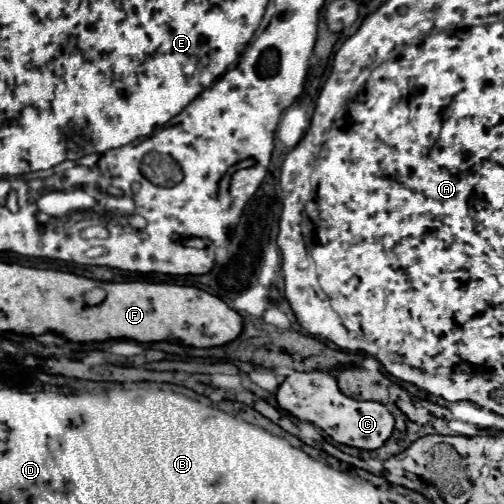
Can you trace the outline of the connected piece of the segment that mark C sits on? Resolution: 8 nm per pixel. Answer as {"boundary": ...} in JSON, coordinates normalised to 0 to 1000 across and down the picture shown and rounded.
{"boundary":[[[615,736],[615,740],[579,740],[552,772],[552,804],[579,819],[599,835],[615,835],[643,851],[663,875],[710,887],[710,891],[750,891],[782,851],[778,819],[750,796],[706,796],[671,776],[663,744],[647,736]]]}

